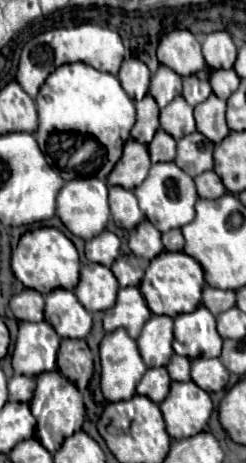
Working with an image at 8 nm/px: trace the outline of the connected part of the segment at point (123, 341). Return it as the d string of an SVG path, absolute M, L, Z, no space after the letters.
M124 328L106 334L100 342L100 366L100 388L108 402L130 400L138 380L146 372L136 340L132 340Z

